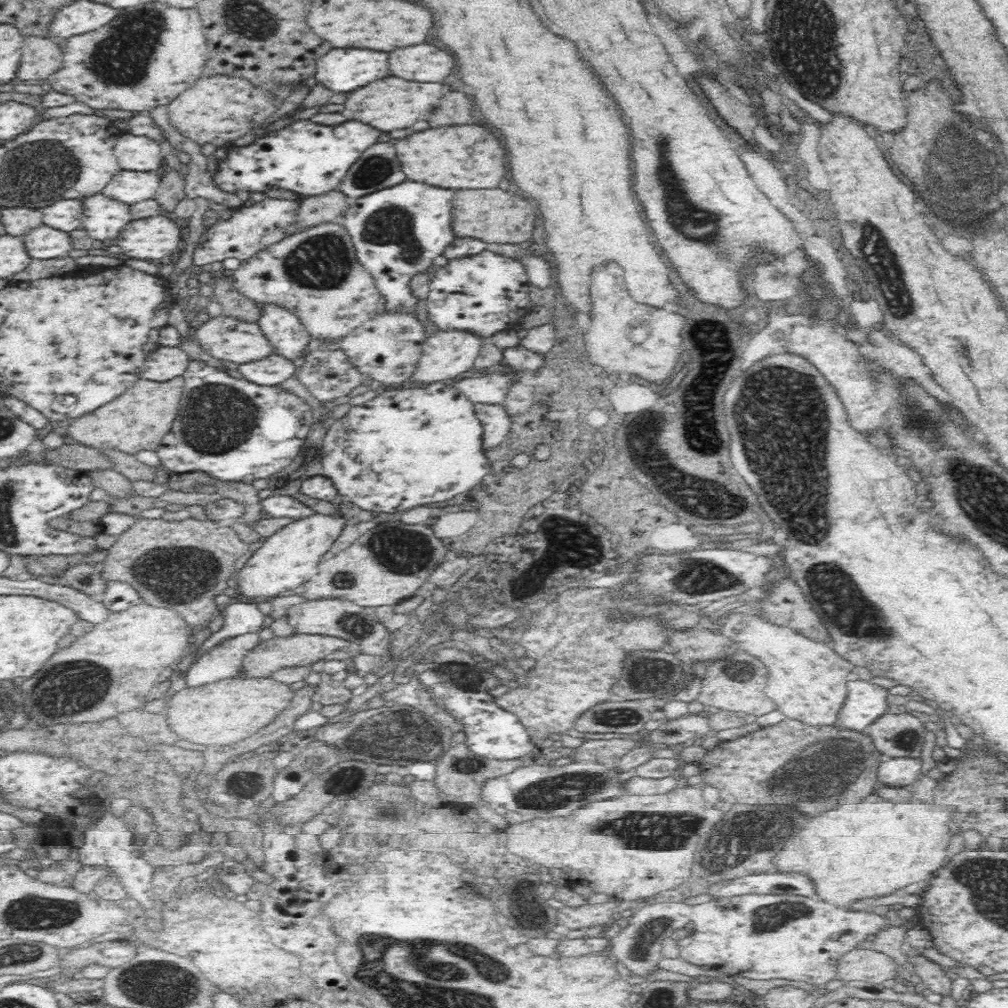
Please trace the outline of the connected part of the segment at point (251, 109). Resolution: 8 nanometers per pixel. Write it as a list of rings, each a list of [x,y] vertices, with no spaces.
[[[216,74],[201,76],[168,106],[168,112],[170,122],[179,135],[190,138],[200,147],[204,144],[224,146],[246,136],[252,128],[262,126],[280,108],[280,104],[280,95],[246,80],[245,77]]]

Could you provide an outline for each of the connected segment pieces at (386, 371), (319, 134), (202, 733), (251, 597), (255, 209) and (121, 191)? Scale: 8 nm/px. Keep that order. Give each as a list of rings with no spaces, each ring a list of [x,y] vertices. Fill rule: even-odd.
[[[396,312],[396,314],[376,314],[374,318],[370,318],[368,322],[364,322],[362,326],[358,326],[356,330],[348,332],[346,336],[340,338],[340,350],[346,355],[352,367],[356,367],[358,372],[362,372],[364,376],[378,380],[382,384],[390,386],[404,386],[414,382],[413,376],[419,369],[419,364],[425,350],[426,332],[422,321],[406,314],[406,312]]]
[[[301,119],[258,137],[254,144],[231,148],[228,156],[218,161],[213,179],[222,190],[230,193],[286,188],[307,197],[324,194],[338,188],[350,166],[362,156],[362,152],[366,152],[366,148],[378,142],[380,134],[380,130],[362,124],[362,120],[348,120],[336,126]]]
[[[238,676],[176,692],[166,710],[166,718],[172,732],[180,739],[192,744],[228,746],[252,736],[280,717],[289,707],[295,691],[286,683],[268,677],[244,679],[244,676]]]
[[[314,514],[305,519],[292,521],[272,536],[264,538],[261,546],[244,564],[244,568],[232,576],[238,582],[237,588],[240,592],[236,598],[256,603],[270,601],[288,590],[299,589],[301,584],[314,576],[318,564],[323,561],[323,556],[329,551],[332,542],[340,536],[342,528],[342,518]]]
[[[266,198],[254,206],[241,206],[228,220],[219,219],[214,225],[206,229],[193,251],[193,269],[203,270],[211,262],[222,262],[226,258],[238,258],[243,263],[253,254],[263,248],[286,238],[298,230],[298,209],[301,200],[284,200]]]
[[[118,171],[102,189],[102,194],[111,200],[128,206],[154,199],[161,179],[155,171]]]

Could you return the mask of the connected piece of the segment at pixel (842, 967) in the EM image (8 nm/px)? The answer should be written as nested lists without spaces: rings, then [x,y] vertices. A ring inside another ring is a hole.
[[[858,949],[842,956],[837,964],[837,981],[862,981],[882,984],[897,974],[890,957],[872,950]]]

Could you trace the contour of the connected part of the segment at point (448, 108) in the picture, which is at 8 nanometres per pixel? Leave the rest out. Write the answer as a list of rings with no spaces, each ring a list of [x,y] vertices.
[[[450,92],[444,96],[446,100],[428,116],[432,128],[438,126],[454,126],[454,124],[468,124],[472,118],[472,104],[466,94]]]

